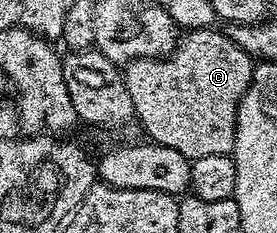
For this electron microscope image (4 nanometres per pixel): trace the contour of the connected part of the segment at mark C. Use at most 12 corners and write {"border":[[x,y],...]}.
{"border":[[183,32],[124,69],[153,144],[233,154],[255,58],[225,32]]}

